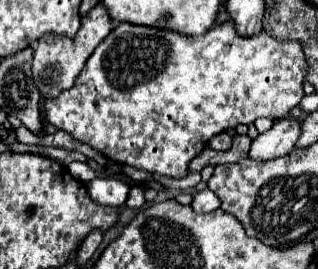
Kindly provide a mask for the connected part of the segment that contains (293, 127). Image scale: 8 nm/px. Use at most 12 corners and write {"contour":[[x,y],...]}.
{"contour":[[278,120],[258,134],[248,156],[272,160],[296,148],[300,120]]}

